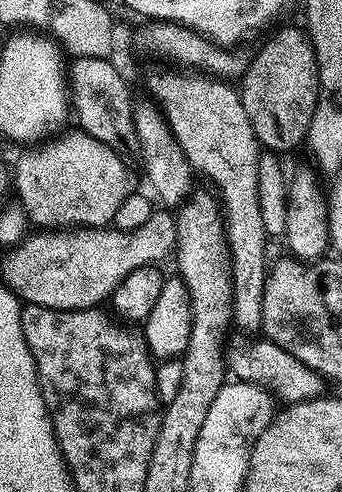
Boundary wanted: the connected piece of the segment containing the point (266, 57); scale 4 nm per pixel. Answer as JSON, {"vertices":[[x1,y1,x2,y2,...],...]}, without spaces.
{"vertices":[[301,25,286,26,278,30,258,50,254,59,249,59,244,73,241,75,240,93,244,112,248,112,248,120,256,132,259,143,267,151,283,152,294,150,298,145,307,141,312,116,318,107,318,65,316,52,310,42,309,33]]}

